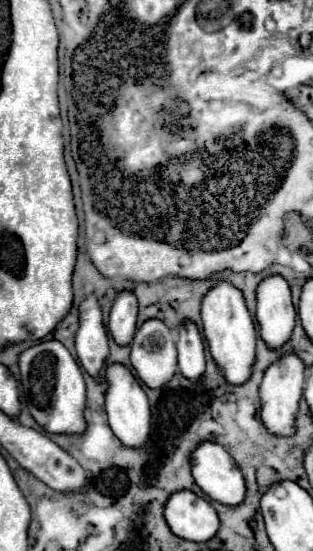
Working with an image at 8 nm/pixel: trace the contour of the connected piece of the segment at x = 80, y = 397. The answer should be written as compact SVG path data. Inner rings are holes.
M40 341L20 355L22 391L26 401L36 409L28 409L36 423L48 433L78 435L86 431L84 407L86 407L86 387L78 361L60 341Z

